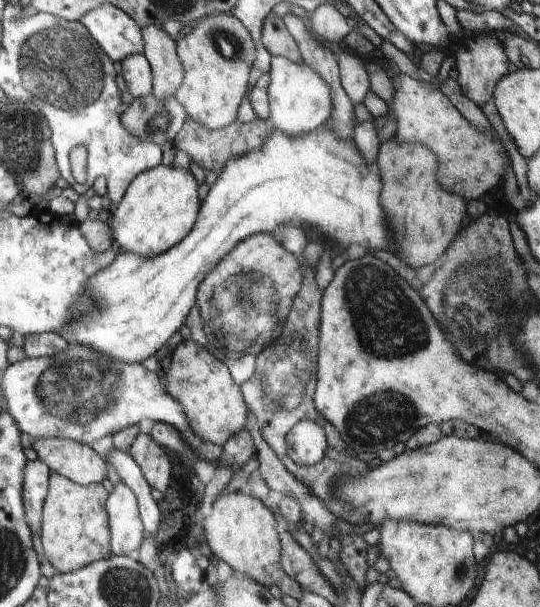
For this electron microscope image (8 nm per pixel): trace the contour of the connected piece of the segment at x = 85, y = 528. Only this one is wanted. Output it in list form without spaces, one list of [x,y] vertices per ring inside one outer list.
[[[52,472],[50,478],[51,497],[46,497],[39,535],[41,555],[51,563],[56,573],[74,572],[95,560],[111,557],[109,514],[105,513],[105,500],[110,493],[103,483],[79,485],[57,472]]]

